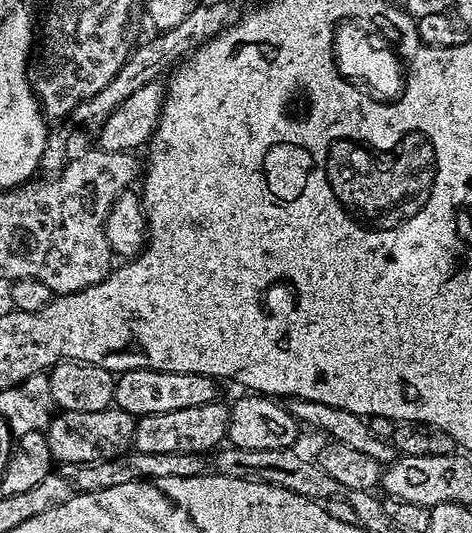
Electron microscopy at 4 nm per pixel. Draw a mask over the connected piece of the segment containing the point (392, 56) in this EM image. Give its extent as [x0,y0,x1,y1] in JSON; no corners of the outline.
[331,21,419,107]

